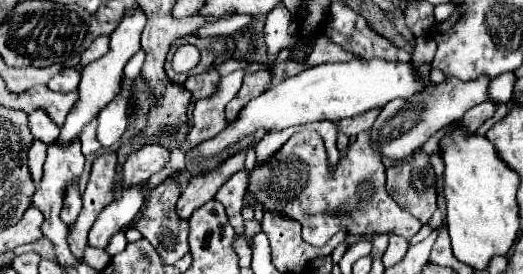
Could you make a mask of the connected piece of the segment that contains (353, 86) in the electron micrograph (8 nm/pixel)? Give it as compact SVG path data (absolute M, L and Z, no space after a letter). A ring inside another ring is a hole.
M371 59L371 61L349 61L349 63L323 63L317 67L309 67L303 73L289 77L281 81L279 85L269 87L265 93L249 101L241 113L227 123L227 127L215 135L213 139L207 139L191 149L193 163L199 163L199 159L211 159L217 157L221 151L225 151L229 145L245 139L247 135L265 129L265 131L281 131L291 125L303 125L309 121L339 121L345 117L355 117L367 109L383 107L391 99L397 97L413 97L419 93L421 87L429 81L431 65L415 65L415 63L391 63L383 59ZM413 71L421 73L421 81L413 77Z

